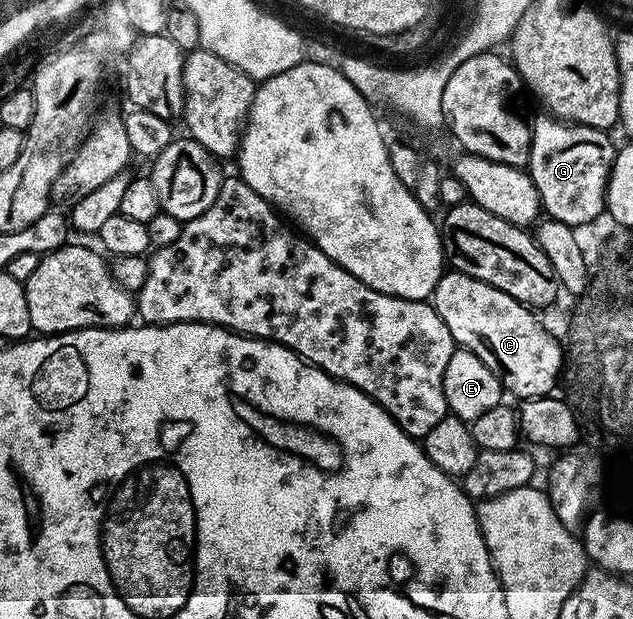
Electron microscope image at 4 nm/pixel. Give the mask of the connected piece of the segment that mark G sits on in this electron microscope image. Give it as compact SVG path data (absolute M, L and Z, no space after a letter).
M543 116L531 123L532 147L528 153L526 172L534 180L534 188L538 188L540 205L549 219L561 221L573 228L593 222L606 210L608 196L608 177L614 172L617 147L612 146L609 135L592 126L565 124L561 119Z

